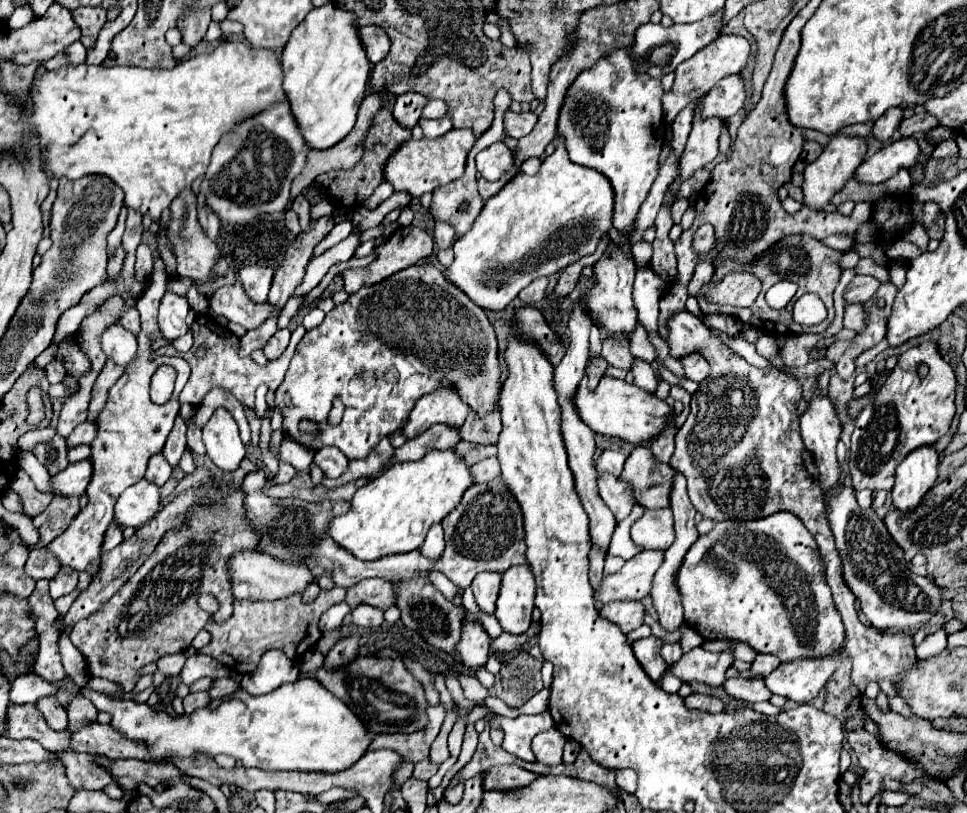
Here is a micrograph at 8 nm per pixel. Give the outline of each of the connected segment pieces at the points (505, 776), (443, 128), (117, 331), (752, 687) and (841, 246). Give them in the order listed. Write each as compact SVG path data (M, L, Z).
M505 764L505 766L493 766L485 770L485 780L483 788L485 790L501 790L501 792L511 792L529 786L537 778L535 772L523 770L515 764Z
M449 116L439 119L424 119L420 118L418 124L423 130L423 135L427 138L437 138L437 136L443 136L445 132L449 132L453 126L451 126L451 120Z
M113 324L103 332L101 348L107 354L107 358L115 360L119 366L125 368L137 356L137 338L121 324Z
M731 678L727 680L725 690L731 696L747 702L769 702L769 698L773 696L763 678Z
M842 234L830 235L823 239L822 242L832 249L845 252L855 243L855 236Z

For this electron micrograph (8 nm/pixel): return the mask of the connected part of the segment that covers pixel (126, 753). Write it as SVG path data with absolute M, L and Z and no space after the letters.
M85 724L79 730L71 730L69 726L65 732L71 736L71 750L77 753L90 753L111 756L111 758L139 758L149 760L145 756L145 748L141 744L133 744L123 736L117 736L109 724Z

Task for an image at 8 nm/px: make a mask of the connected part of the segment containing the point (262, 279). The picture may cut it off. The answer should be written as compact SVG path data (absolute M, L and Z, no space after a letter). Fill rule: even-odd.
M245 266L239 270L239 280L243 282L245 294L257 304L267 302L271 278L273 278L273 268L269 266Z

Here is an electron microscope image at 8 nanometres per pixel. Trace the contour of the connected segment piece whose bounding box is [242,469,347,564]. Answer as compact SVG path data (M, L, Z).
M259 469L245 476L242 488L246 493L245 496L245 514L247 522L257 528L255 532L259 534L259 550L291 562L291 564L305 564L305 558L313 554L313 548L317 546L315 542L329 532L329 524L333 518L341 516L347 512L347 502L305 502L299 498L269 498L261 494L267 478L265 472Z

